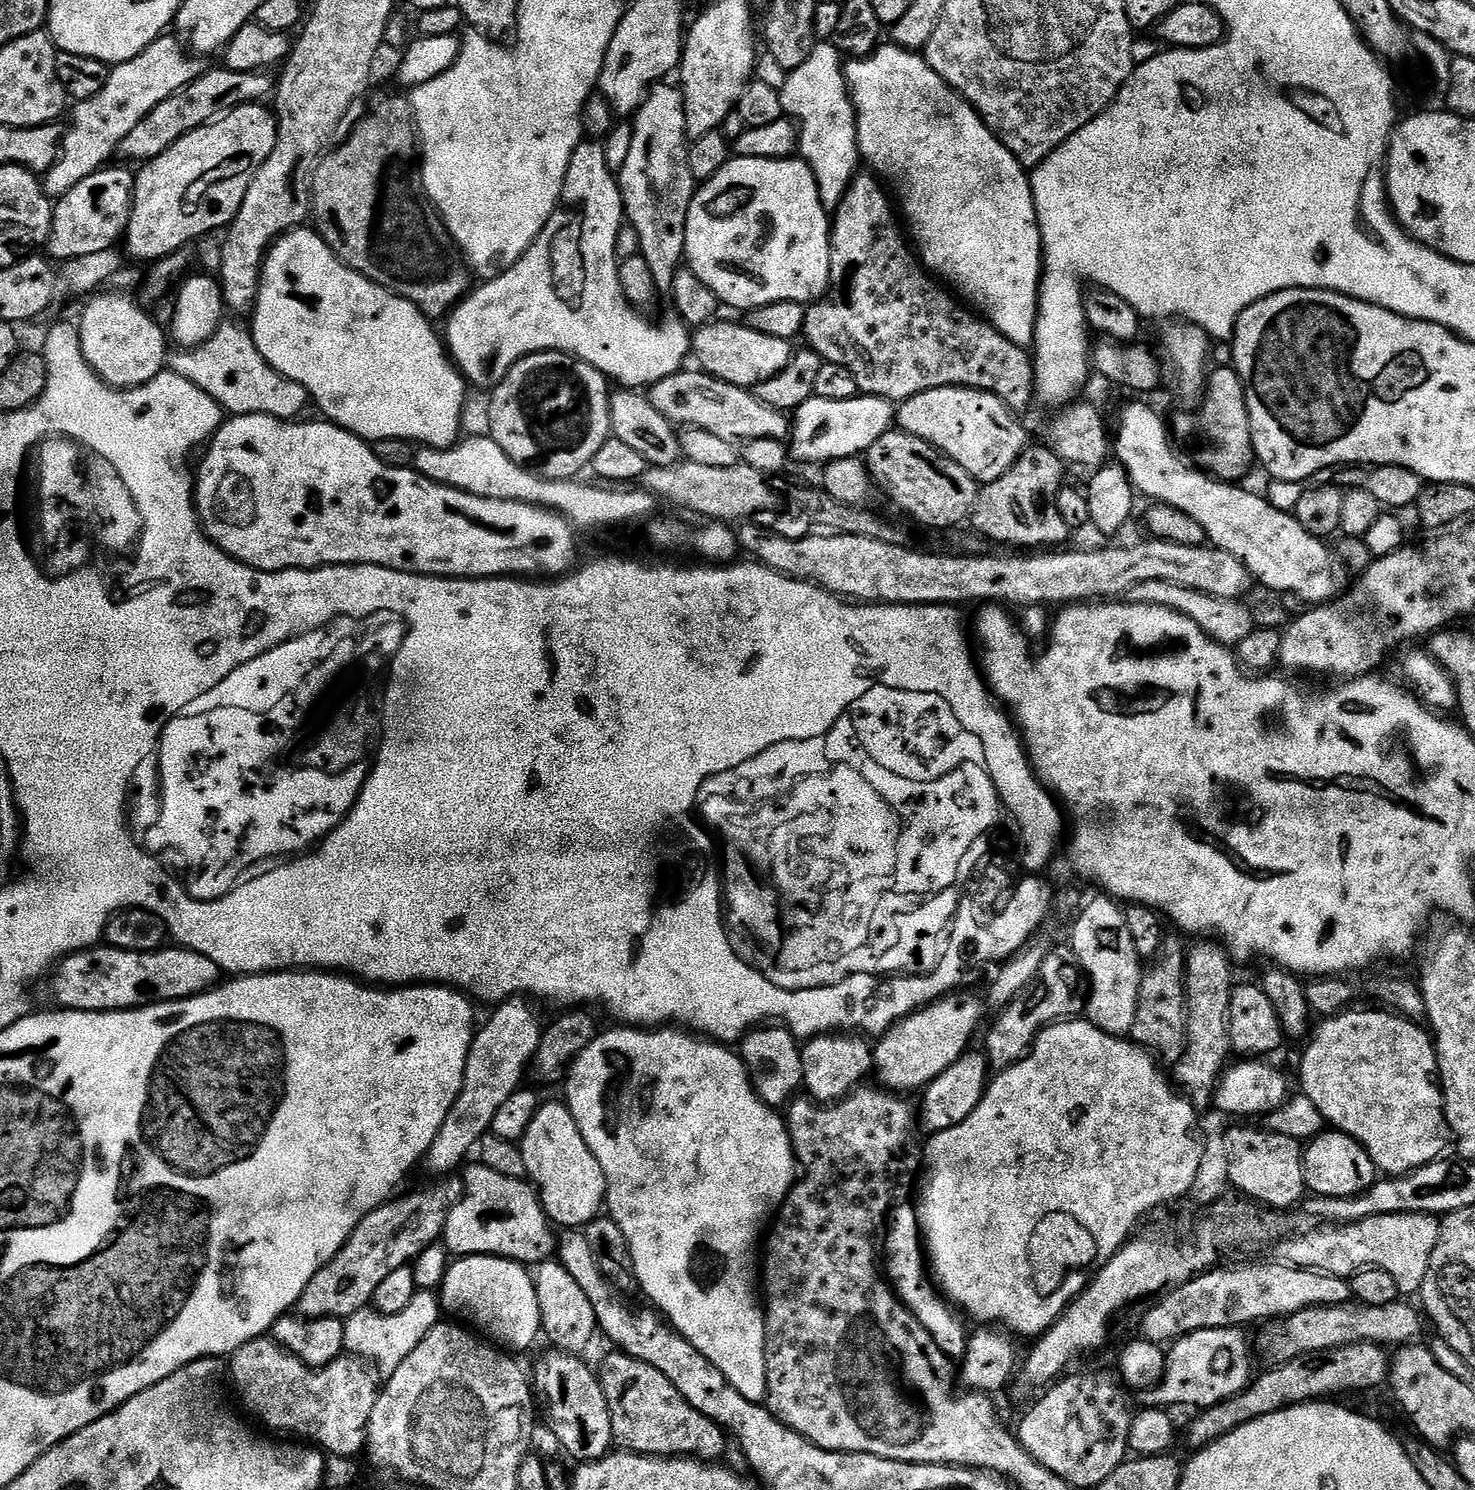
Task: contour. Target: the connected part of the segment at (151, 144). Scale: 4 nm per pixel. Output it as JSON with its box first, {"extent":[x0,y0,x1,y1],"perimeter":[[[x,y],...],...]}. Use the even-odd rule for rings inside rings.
{"extent":[118,66,274,162],"perimeter":[[[223,66],[217,68],[209,67],[198,78],[194,78],[192,84],[188,84],[182,90],[170,94],[166,102],[158,102],[130,134],[120,143],[118,149],[121,161],[140,160],[147,162],[158,158],[158,154],[166,154],[174,142],[178,142],[186,134],[194,130],[203,128],[205,124],[211,124],[214,120],[219,120],[227,112],[234,108],[241,108],[243,104],[258,104],[268,99],[274,92],[274,80],[271,80],[267,71],[263,72],[243,72],[242,70],[230,70]]]}

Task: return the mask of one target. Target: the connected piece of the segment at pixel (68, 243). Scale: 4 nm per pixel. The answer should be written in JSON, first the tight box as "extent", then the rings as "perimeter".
{"extent":[46,166,136,262],"perimeter":[[[105,166],[90,174],[90,178],[82,178],[74,190],[55,201],[52,209],[52,233],[49,234],[46,245],[47,255],[53,261],[63,262],[82,258],[82,254],[98,254],[98,250],[116,248],[119,240],[121,243],[128,231],[136,177],[133,169],[128,169],[131,167],[112,167]]]}

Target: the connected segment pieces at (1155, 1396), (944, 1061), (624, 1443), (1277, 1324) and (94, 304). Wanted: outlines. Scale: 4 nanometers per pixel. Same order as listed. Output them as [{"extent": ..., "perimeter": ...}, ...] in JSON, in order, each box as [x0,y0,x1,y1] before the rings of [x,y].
[{"extent":[1143,1328,1254,1410],"perimeter":[[[1203,1328],[1181,1336],[1167,1349],[1160,1383],[1143,1393],[1143,1407],[1176,1410],[1181,1404],[1184,1408],[1203,1410],[1244,1391],[1254,1379],[1254,1344],[1246,1333],[1244,1328]]]},{"extent":[874,990,986,1094],"perimeter":[[[956,990],[933,1000],[931,1004],[905,1016],[874,1044],[874,1076],[890,1092],[897,1094],[919,1093],[938,1079],[954,1062],[969,1051],[972,1035],[980,1024],[980,1015],[986,1008],[976,996],[965,990]]]},{"extent":[600,1350,730,1462],"perimeter":[[[612,1350],[605,1358],[600,1384],[610,1406],[612,1439],[617,1449],[637,1452],[639,1456],[716,1462],[730,1445],[724,1429],[706,1418],[706,1414],[694,1410],[694,1406],[674,1390],[674,1382],[670,1382],[662,1370],[654,1370],[654,1366],[635,1360],[625,1352]]]},{"extent":[1254,1300,1424,1365],"perimeter":[[[1400,1300],[1390,1306],[1361,1306],[1356,1302],[1347,1304],[1327,1304],[1321,1308],[1307,1308],[1263,1325],[1260,1337],[1255,1337],[1254,1344],[1258,1356],[1265,1360],[1265,1365],[1285,1364],[1302,1354],[1314,1354],[1334,1350],[1342,1346],[1354,1346],[1361,1342],[1389,1346],[1396,1344],[1404,1347],[1417,1343],[1424,1328],[1421,1311]]]},{"extent":[80,292,170,388],"perimeter":[[[100,292],[88,301],[81,320],[80,348],[88,365],[114,388],[136,388],[165,369],[170,347],[163,330],[126,294]]]}]

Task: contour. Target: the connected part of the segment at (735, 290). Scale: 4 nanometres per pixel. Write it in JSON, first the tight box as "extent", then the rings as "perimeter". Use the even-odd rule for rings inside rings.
{"extent":[684,156,831,310],"perimeter":[[[736,156],[728,159],[726,166],[722,166],[722,170],[718,170],[718,174],[714,174],[709,180],[703,181],[697,187],[696,193],[692,195],[690,210],[686,218],[686,246],[684,247],[686,264],[687,267],[694,270],[694,274],[698,278],[702,278],[702,282],[706,282],[706,286],[710,286],[710,290],[714,290],[714,294],[727,307],[729,304],[732,308],[751,310],[761,308],[767,304],[786,302],[787,300],[797,302],[815,302],[819,300],[828,290],[831,253],[830,214],[824,209],[820,201],[816,175],[812,173],[812,167],[808,165],[807,160],[803,158],[771,160],[770,158]]]}

